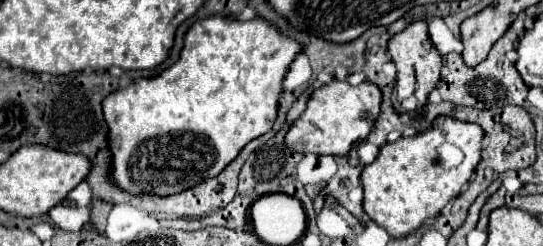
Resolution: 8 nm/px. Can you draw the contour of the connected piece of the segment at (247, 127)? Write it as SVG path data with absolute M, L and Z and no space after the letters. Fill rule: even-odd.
M211 16L193 22L185 32L181 56L173 66L155 78L135 80L101 102L111 142L109 178L129 194L171 196L217 176L237 158L245 144L271 130L277 118L277 100L283 92L281 82L299 52L299 42L279 34L263 18L241 22Z

